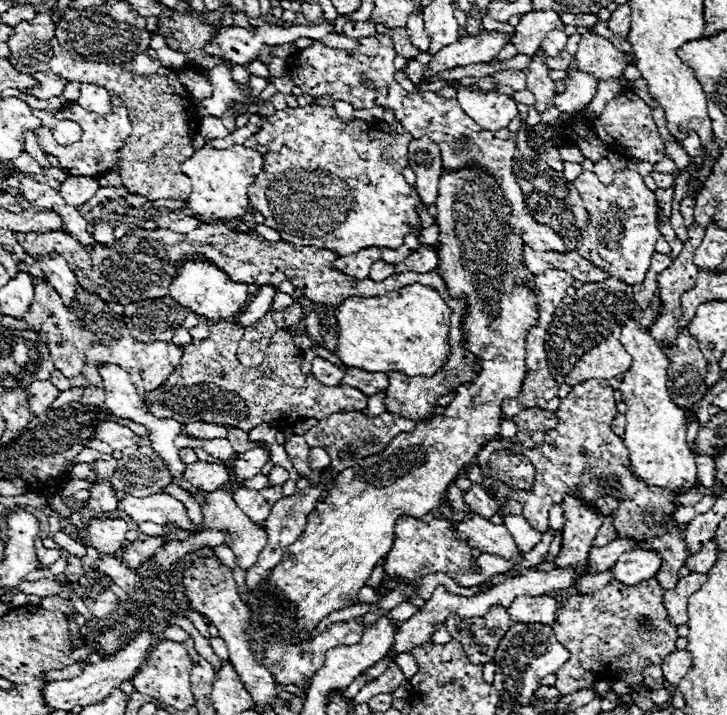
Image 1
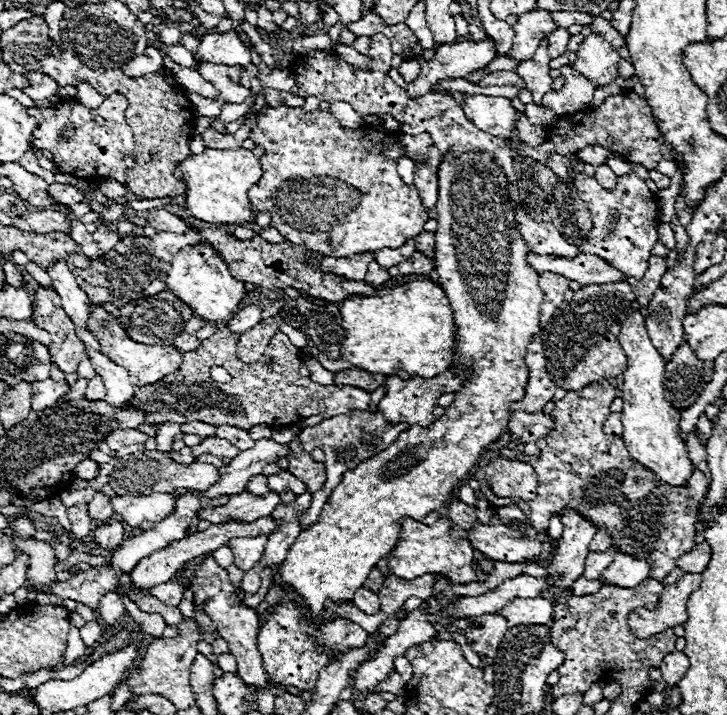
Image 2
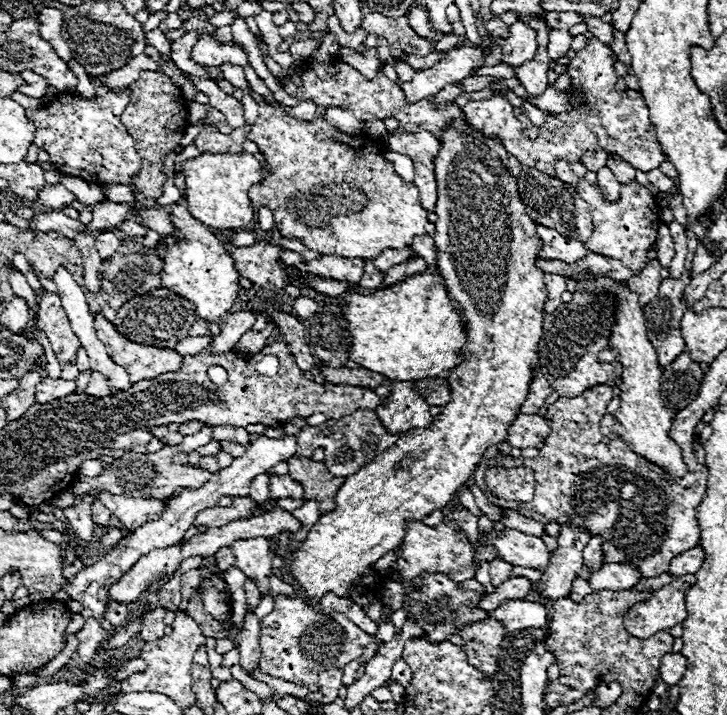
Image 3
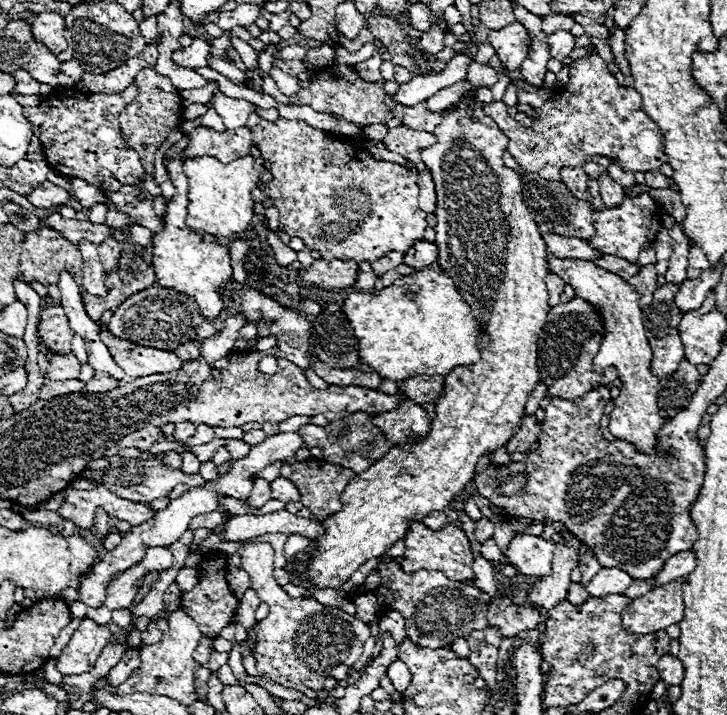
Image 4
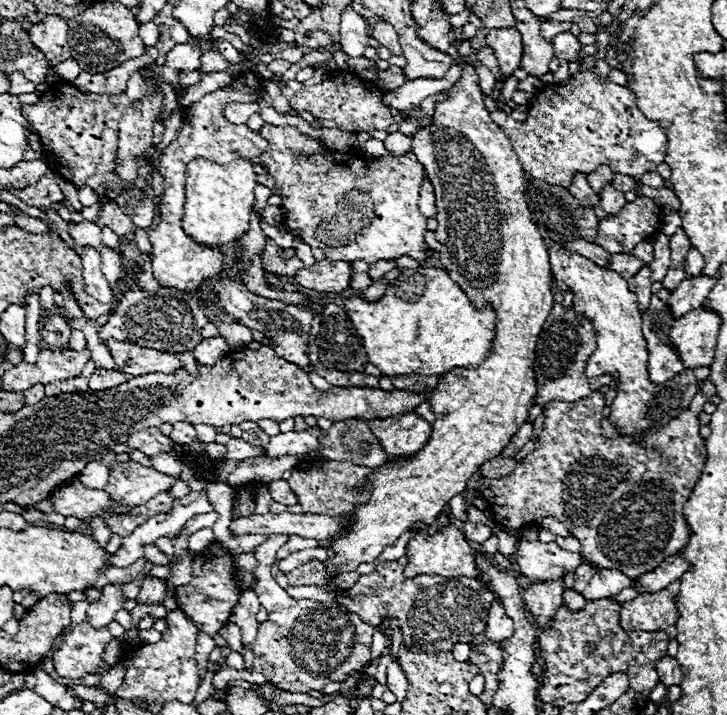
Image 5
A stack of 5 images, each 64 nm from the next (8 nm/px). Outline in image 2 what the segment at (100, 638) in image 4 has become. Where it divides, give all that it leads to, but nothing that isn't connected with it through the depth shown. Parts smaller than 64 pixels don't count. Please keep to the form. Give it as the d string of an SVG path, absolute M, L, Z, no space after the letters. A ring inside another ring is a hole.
M86 622L80 628L80 636L82 636L82 640L84 640L86 646L94 646L98 642L98 638L102 636L102 628L98 626L98 622Z

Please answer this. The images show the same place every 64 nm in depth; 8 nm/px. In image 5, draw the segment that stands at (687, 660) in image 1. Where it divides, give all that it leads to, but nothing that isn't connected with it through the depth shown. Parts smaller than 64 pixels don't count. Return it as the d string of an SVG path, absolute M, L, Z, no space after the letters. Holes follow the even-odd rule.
M664 656L656 662L656 672L664 686L678 686L682 682L682 668L676 658Z

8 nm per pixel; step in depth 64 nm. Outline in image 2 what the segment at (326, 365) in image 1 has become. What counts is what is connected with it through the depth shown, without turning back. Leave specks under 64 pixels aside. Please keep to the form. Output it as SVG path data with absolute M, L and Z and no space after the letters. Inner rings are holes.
M298 348L301 354L301 362L308 365L310 378L321 385L334 384L334 373L325 369L316 359L309 357L306 348Z

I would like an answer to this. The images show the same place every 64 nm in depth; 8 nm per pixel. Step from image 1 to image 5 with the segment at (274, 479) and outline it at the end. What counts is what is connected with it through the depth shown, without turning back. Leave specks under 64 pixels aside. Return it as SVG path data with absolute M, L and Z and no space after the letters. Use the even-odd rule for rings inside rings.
M274 480L268 486L270 486L270 494L272 494L274 502L280 502L284 506L294 506L298 502L298 496L292 492L292 488L286 480Z

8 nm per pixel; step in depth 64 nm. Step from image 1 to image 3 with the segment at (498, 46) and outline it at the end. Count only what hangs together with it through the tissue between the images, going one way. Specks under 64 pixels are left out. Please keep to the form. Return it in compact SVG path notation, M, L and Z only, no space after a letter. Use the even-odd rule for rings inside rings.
M454 46L450 50L444 50L444 58L434 64L428 70L416 72L412 82L404 82L400 88L406 94L408 102L422 100L424 96L434 96L438 90L442 90L446 84L456 84L470 76L474 68L484 66L488 52L478 46Z

